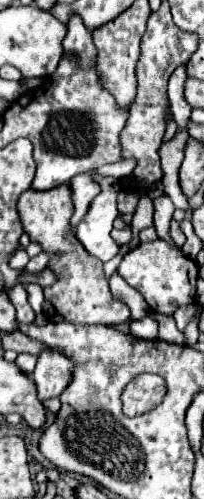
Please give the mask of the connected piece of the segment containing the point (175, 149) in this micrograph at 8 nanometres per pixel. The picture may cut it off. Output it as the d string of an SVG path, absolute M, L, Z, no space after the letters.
M178 126L176 136L170 142L162 143L158 154L160 154L160 164L162 164L162 186L164 192L170 196L170 200L174 202L176 208L188 210L186 206L186 196L182 194L180 186L178 186L178 168L182 164L182 144L186 142L188 134L184 132L184 126Z

